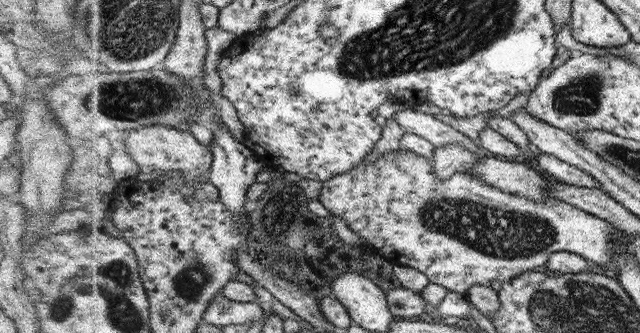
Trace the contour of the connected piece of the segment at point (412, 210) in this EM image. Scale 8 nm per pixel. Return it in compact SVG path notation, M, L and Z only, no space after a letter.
M402 148L398 151L385 153L374 162L362 160L350 171L338 174L332 179L329 179L324 183L320 199L321 203L330 210L332 216L333 213L335 213L336 217L342 218L344 223L346 223L354 233L359 237L364 237L364 239L368 241L371 249L381 254L383 257L386 257L393 265L405 265L420 270L428 277L430 283L437 283L438 285L442 285L442 287L446 287L448 291L456 293L466 294L468 289L472 288L474 284L490 286L492 281L504 283L512 280L513 277L520 276L524 272L542 269L554 252L575 253L608 270L612 270L615 267L613 255L617 250L615 241L619 235L613 231L612 223L609 223L604 218L598 218L594 214L586 213L585 210L577 209L576 206L569 205L569 203L564 201L554 201L554 198L552 198L552 201L548 201L548 198L544 198L544 201L536 201L536 198L527 198L520 194L508 193L496 186L483 182L474 174L467 174L466 172L455 173L448 179L441 180L435 174L432 159L415 154L414 152L403 150Z

